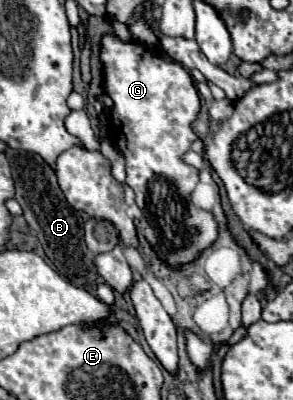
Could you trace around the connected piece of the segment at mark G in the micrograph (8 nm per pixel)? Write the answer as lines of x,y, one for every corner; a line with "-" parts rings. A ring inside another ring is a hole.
116,36
102,38
100,60
106,72
106,92
114,100
114,110
110,114
114,124
112,134
116,146
126,158
126,184
136,192
136,204
144,212
140,220
140,230
144,238
152,244
152,248
158,252
158,256
166,256
166,260
170,260
170,264
174,266
188,264
194,260
194,256
198,256
218,238
218,226
214,222
214,216
206,210
190,206
190,192
198,182
198,170
180,160
180,156
188,152
190,144
198,138
190,128
200,112
200,94
194,86
194,80
180,64
156,56
142,44
124,44

